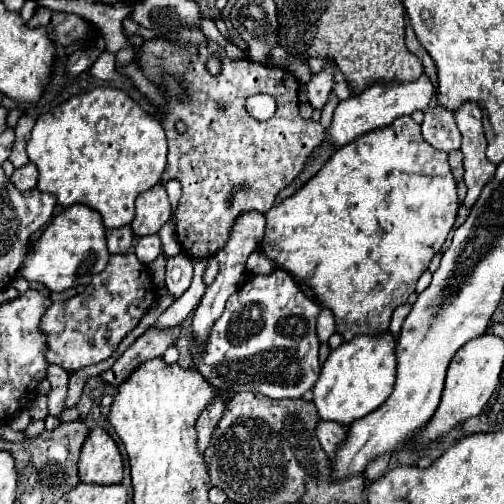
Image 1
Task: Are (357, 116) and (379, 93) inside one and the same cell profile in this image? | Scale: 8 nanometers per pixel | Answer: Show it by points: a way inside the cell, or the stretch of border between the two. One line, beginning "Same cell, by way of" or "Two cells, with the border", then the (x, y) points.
Same cell, by way of (368, 104)

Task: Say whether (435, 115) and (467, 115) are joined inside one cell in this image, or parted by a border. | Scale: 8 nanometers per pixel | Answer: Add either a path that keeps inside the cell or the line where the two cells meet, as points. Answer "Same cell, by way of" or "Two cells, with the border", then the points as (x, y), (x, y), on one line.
Two cells, with the border (453, 112), (456, 119), (456, 124), (458, 125), (458, 130), (461, 134), (460, 151)

